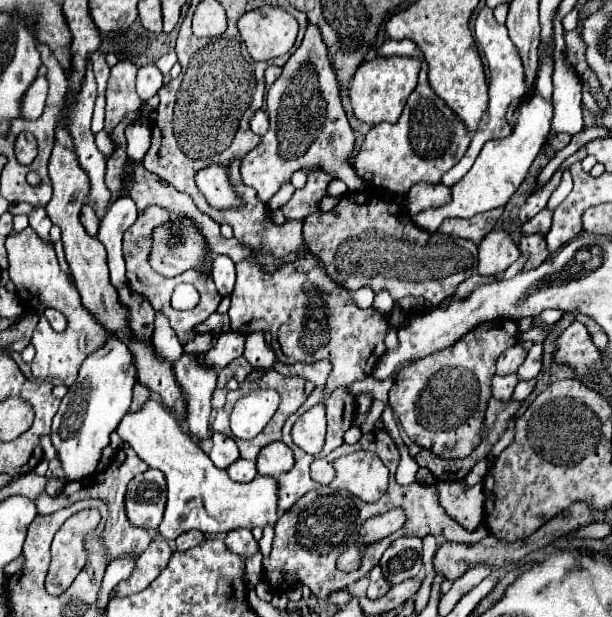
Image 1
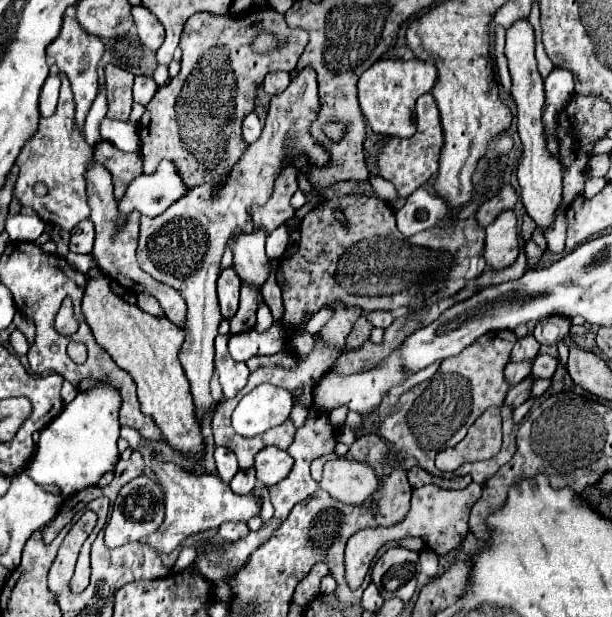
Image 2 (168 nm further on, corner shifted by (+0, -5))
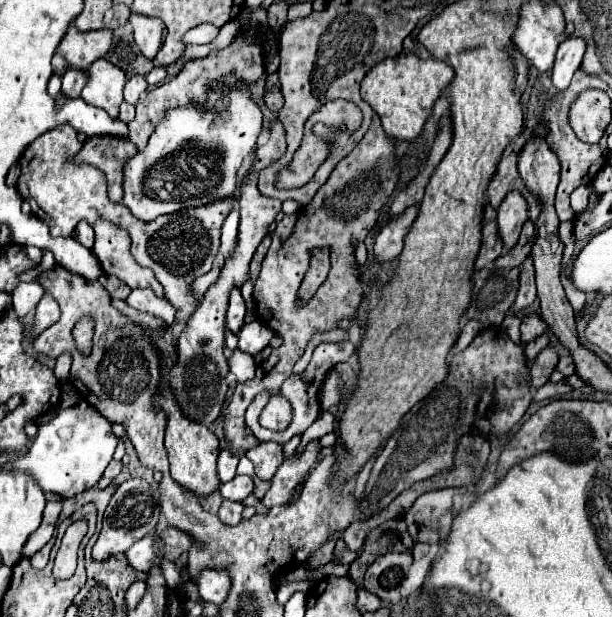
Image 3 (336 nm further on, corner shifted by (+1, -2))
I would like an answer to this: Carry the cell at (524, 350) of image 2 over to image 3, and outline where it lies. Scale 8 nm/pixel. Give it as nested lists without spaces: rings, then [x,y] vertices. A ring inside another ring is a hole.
[[[526,313],[526,319],[522,319],[520,325],[520,341],[526,345],[530,341],[534,341],[536,337],[540,337],[542,333],[546,333],[546,323],[536,315],[536,313]]]

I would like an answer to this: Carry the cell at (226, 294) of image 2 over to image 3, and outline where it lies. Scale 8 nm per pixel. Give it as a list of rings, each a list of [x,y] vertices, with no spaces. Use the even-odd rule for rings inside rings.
[[[232,289],[230,301],[228,301],[228,311],[226,311],[226,327],[232,333],[238,333],[242,329],[244,313],[246,313],[246,301],[244,301],[240,289]]]

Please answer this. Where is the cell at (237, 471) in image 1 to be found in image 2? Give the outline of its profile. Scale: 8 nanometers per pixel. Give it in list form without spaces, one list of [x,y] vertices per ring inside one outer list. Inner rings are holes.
[[[249,468],[249,470],[239,470],[229,486],[235,494],[249,494],[255,488],[255,482],[257,482],[255,480],[255,470]]]

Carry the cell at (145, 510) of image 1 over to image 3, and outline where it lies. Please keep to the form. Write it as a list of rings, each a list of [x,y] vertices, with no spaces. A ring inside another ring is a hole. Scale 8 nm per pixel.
[[[136,477],[136,479],[128,479],[128,481],[120,483],[116,493],[112,495],[112,499],[108,503],[100,537],[92,549],[94,559],[98,559],[98,561],[108,559],[110,555],[126,551],[130,545],[134,545],[136,541],[140,541],[146,535],[150,535],[158,523],[160,513],[162,513],[160,493],[146,479]]]

